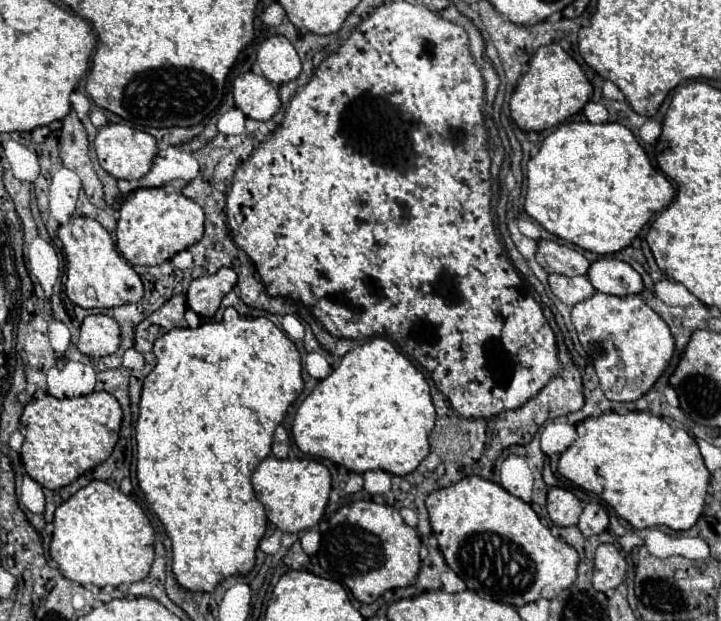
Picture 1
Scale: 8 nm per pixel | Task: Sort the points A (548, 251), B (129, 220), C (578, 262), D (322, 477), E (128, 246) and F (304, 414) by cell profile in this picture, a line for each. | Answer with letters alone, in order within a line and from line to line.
A C
B E
D
F

